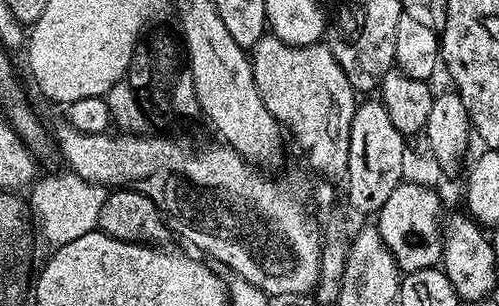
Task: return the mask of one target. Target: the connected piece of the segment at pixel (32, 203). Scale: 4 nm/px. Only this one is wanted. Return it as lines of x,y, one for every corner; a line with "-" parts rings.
68,172
43,176
38,178
29,191
29,206
36,228
41,231
42,237
49,245
48,248
64,247
72,241
77,241
78,237
94,231
98,228
101,215
101,208
105,203
105,197
109,193
98,183
88,183
86,181
76,182
69,195
69,181
71,177

